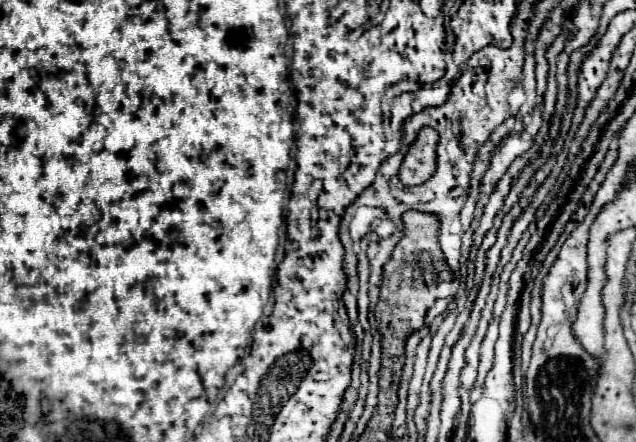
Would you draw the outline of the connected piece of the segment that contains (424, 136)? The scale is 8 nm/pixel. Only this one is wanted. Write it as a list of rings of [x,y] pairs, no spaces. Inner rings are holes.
[[[423,127],[417,133],[415,141],[411,143],[411,147],[401,163],[399,179],[403,185],[421,185],[433,175],[435,147],[437,147],[437,133],[431,127]],[[403,173],[407,173],[407,177],[403,177]]]

